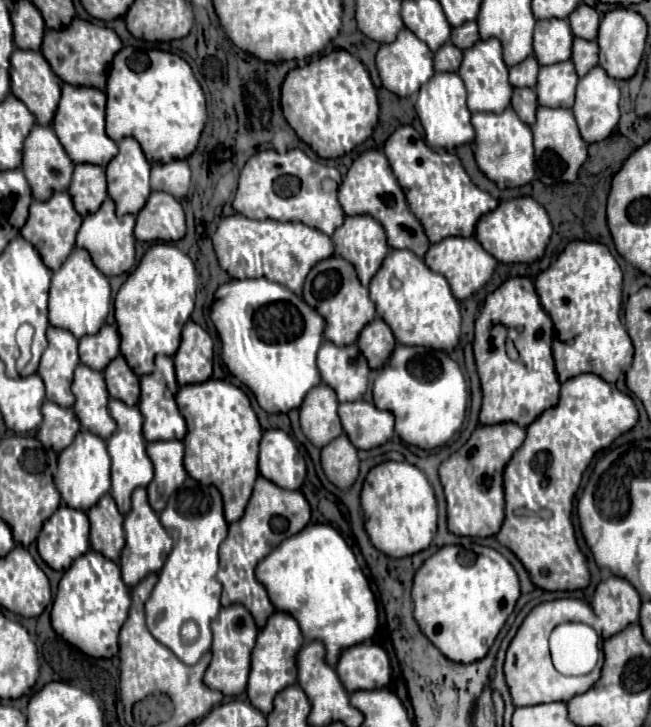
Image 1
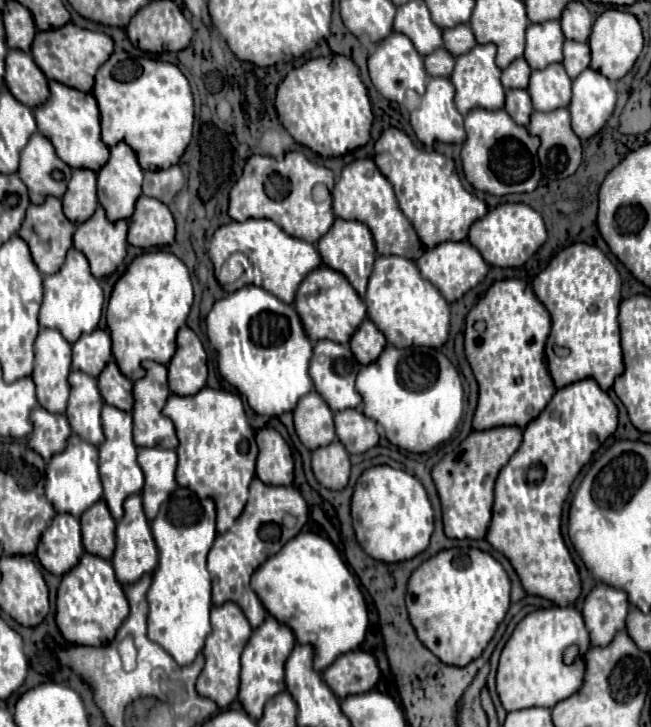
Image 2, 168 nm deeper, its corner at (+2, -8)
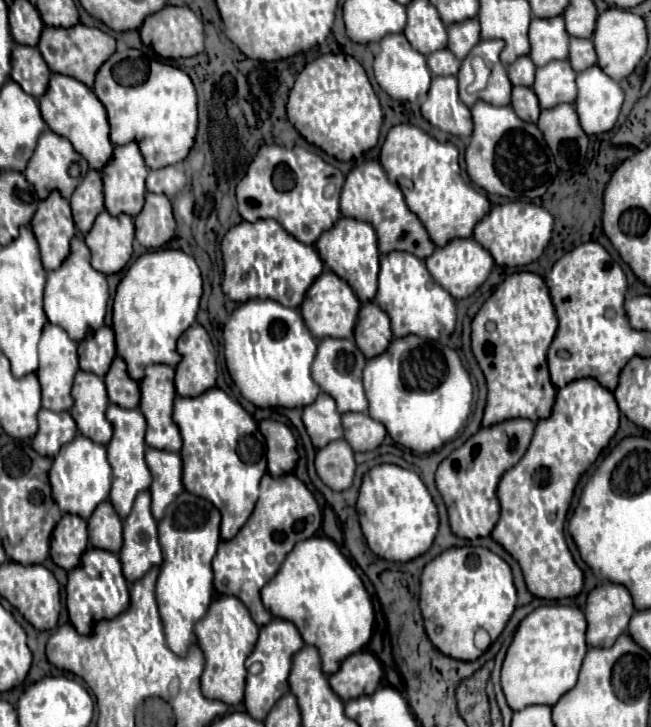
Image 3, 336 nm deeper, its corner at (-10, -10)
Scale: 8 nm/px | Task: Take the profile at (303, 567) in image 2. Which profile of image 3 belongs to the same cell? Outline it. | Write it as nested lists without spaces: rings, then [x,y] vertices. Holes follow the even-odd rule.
[[[312,536],[298,542],[296,550],[288,554],[272,582],[260,590],[260,596],[264,608],[272,616],[296,624],[304,642],[318,648],[322,670],[328,676],[340,668],[340,662],[348,654],[354,654],[366,646],[372,636],[374,610],[370,596],[352,564],[330,538]]]

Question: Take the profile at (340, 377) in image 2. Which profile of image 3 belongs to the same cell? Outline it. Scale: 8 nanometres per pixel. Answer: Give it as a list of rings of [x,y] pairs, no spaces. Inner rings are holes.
[[[322,338],[318,344],[316,362],[312,364],[312,378],[320,386],[322,392],[330,394],[336,400],[336,408],[340,414],[344,412],[366,412],[368,400],[364,396],[362,388],[362,370],[364,370],[366,358],[356,348],[352,340],[336,340],[336,338]]]

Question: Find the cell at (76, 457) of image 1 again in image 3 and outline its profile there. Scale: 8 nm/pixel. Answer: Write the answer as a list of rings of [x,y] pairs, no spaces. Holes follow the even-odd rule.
[[[78,434],[76,440],[68,442],[68,446],[62,446],[60,454],[52,460],[50,488],[54,502],[60,506],[62,512],[88,518],[92,510],[108,498],[110,484],[112,484],[112,472],[106,460],[106,446],[92,442],[82,434]]]

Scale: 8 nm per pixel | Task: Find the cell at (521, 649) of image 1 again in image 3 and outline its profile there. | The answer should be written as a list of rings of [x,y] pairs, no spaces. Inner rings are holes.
[[[540,606],[522,618],[502,664],[502,690],[512,710],[522,710],[532,704],[554,706],[562,694],[576,686],[588,650],[584,632],[586,618],[578,606]]]

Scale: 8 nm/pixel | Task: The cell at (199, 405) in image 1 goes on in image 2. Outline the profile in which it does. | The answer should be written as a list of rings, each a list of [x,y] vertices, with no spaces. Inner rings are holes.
[[[204,386],[196,396],[170,394],[164,414],[176,424],[176,434],[180,440],[176,448],[176,480],[180,486],[190,488],[198,496],[208,496],[216,502],[216,530],[224,534],[236,522],[248,500],[248,486],[254,478],[258,454],[254,430],[248,424],[242,400],[232,392]]]

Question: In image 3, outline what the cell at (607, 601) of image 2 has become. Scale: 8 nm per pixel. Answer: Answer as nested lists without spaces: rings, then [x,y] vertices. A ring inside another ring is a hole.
[[[608,582],[590,590],[584,614],[588,622],[588,646],[608,648],[628,628],[634,614],[634,604],[624,586]]]

